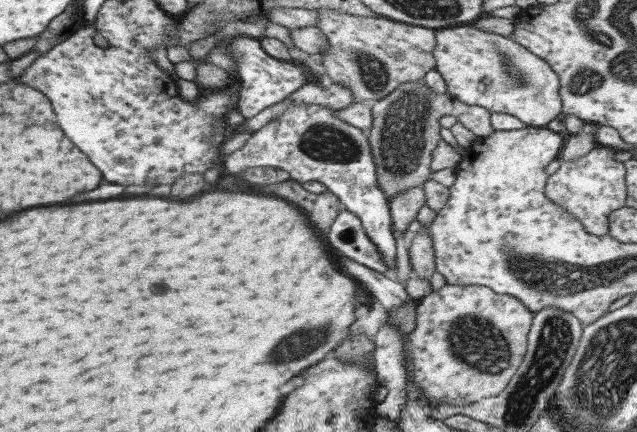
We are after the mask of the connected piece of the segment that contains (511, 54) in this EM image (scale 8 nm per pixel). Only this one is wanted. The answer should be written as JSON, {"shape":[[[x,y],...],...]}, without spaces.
{"shape":[[[472,24],[434,30],[435,44],[432,56],[435,69],[442,77],[444,90],[462,103],[481,106],[490,113],[501,112],[517,118],[529,127],[544,127],[550,120],[561,117],[561,100],[558,94],[560,81],[544,59],[532,54],[507,37],[476,29]]]}

